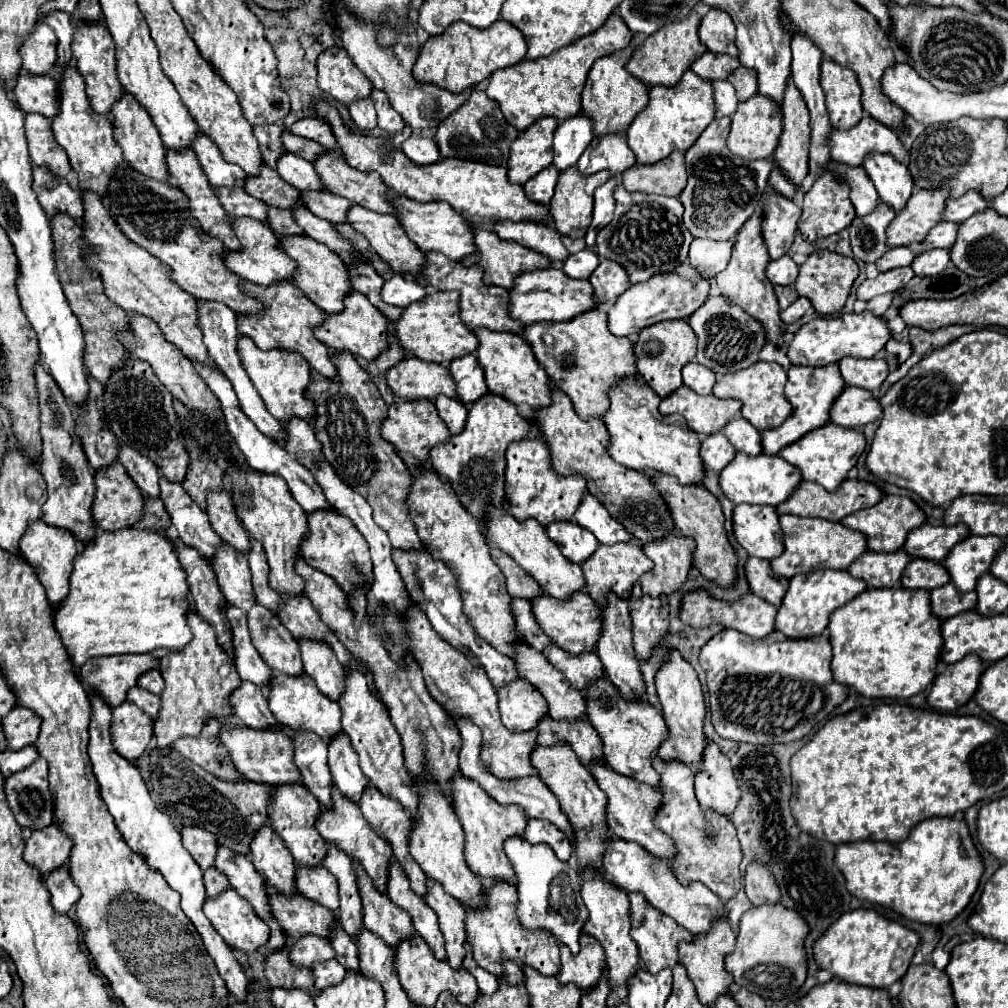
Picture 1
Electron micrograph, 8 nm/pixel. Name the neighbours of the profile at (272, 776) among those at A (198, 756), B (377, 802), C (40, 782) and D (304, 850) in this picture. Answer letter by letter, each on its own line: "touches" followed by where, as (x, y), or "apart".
A: touches (229, 753)
B: apart
C: apart
D: touches (287, 783)

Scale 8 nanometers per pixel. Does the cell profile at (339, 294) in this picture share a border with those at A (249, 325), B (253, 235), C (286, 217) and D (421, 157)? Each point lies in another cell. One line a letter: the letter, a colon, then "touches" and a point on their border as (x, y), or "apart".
A: touches (308, 297)
B: touches (290, 257)
C: touches (292, 235)
D: apart

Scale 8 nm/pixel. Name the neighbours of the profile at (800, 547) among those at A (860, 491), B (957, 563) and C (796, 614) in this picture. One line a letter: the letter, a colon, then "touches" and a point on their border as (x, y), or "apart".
A: touches (811, 516)
B: apart
C: touches (818, 569)

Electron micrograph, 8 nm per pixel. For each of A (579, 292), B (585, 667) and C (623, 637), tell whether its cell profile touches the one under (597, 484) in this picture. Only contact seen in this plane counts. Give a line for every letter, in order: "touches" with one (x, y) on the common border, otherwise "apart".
A: apart
B: apart
C: apart

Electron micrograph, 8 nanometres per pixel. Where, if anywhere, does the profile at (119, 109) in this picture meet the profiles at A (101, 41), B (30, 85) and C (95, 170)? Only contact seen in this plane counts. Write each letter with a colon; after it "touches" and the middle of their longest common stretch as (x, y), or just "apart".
A: touches (115, 103)
B: apart
C: touches (116, 141)

